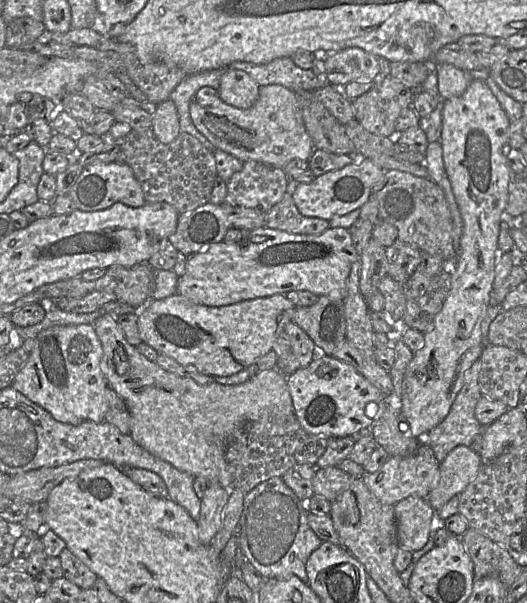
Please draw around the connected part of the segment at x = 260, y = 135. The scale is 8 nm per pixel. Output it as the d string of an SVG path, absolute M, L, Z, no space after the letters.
M283 85L260 86L259 97L248 109L239 109L222 100L211 106L201 106L194 99L189 106L191 119L217 149L243 162L254 160L283 167L293 159L309 160L313 142L302 117L296 92Z

